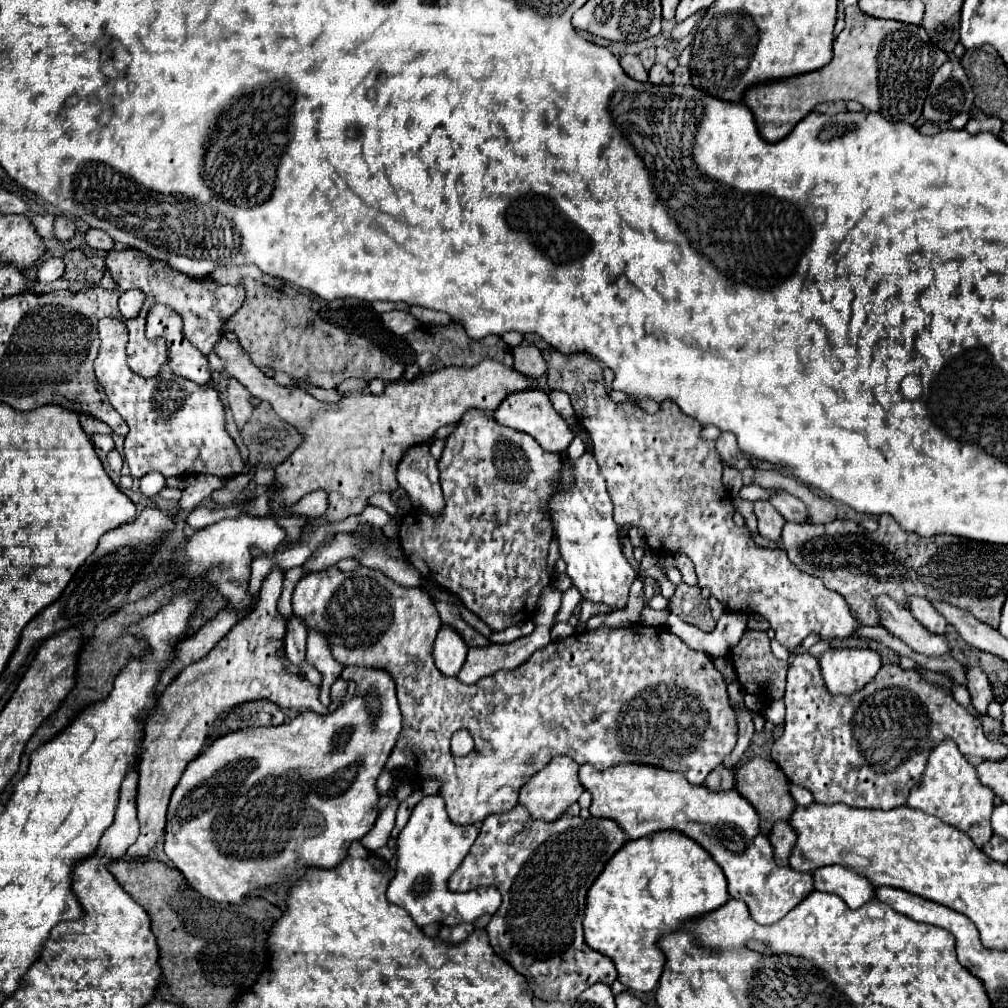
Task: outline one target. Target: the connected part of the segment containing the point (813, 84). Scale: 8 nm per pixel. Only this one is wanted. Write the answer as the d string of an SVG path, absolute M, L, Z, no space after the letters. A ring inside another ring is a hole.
M851 5L845 7L845 29L833 43L831 63L811 73L753 85L745 91L743 103L753 111L757 129L769 143L783 139L815 105L839 99L855 99L865 109L881 113L889 121L913 125L921 117L931 75L947 59L947 53L931 43L921 25L867 17L857 5Z

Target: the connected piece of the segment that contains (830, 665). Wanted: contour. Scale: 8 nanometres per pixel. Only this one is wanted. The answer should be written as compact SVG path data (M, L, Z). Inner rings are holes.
M827 649L821 659L821 675L831 695L853 695L881 669L881 657L873 649Z

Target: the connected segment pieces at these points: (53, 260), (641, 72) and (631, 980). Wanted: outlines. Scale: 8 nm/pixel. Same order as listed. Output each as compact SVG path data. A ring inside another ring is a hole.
M49 257L47 261L43 261L39 267L35 267L37 271L37 281L39 283L51 283L57 281L63 275L63 259L61 257Z
M623 55L621 59L621 67L625 69L625 73L637 81L647 81L649 79L649 73L645 71L645 67L641 65L639 57L637 55Z
M657 831L637 841L627 841L603 869L603 875L595 879L591 891L587 891L587 911L583 919L583 937L587 945L607 955L619 973L619 981L633 991L651 991L663 971L665 955L657 945L659 935L675 931L685 919L705 915L729 901L727 879L723 869L707 851L703 851L693 839L687 839L681 831Z

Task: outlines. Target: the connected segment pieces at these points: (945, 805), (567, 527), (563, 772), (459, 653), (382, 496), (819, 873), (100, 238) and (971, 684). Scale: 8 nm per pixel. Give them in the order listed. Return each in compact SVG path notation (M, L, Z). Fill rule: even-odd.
M947 739L931 751L923 779L919 785L915 785L915 789L911 789L907 807L919 809L927 815L935 815L941 821L965 831L973 839L975 847L983 849L983 843L987 843L987 839L991 839L993 835L991 831L991 811L995 809L993 799L995 799L993 791L979 781L975 767L959 753L957 745Z
M589 451L571 461L571 465L575 467L575 485L569 491L563 491L561 485L557 485L555 495L549 501L549 515L559 541L561 557L567 563L567 575L583 599L591 603L605 603L613 609L623 609L637 573L623 557L619 527L613 521L613 503L605 489L605 479L601 477Z
M561 755L561 757L555 757L545 769L541 769L539 773L535 773L521 789L519 789L519 801L517 805L525 807L529 811L529 817L531 821L545 821L545 823L551 823L555 819L559 819L567 807L571 803L575 803L581 793L585 791L583 785L579 783L579 777L577 777L577 771L579 771L579 765L567 757L567 755Z
M441 627L433 645L433 657L437 669L447 677L457 677L467 655L467 645L451 627Z
M375 493L371 499L369 499L369 505L377 505L377 507L383 507L391 517L393 517L393 509L397 509L397 505L391 501L389 493Z
M829 865L813 871L815 889L841 897L851 909L859 909L873 897L873 885L841 865Z
M89 229L87 231L87 235L85 235L85 239L87 239L87 243L93 247L93 249L103 249L103 251L111 251L113 249L113 239L105 233L105 231L101 231L101 229Z
M971 667L967 671L967 689L971 693L971 701L973 701L975 709L981 713L987 713L987 707L995 699L995 695L993 695L989 677L979 667Z

